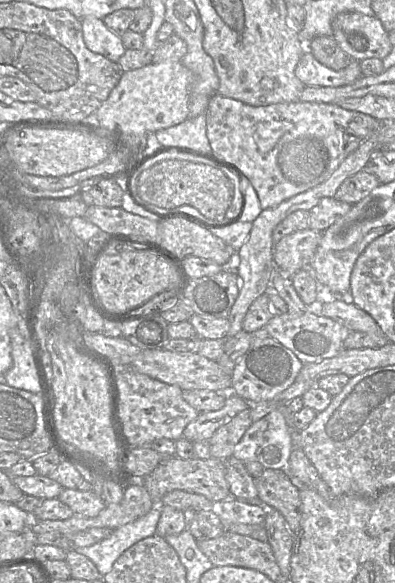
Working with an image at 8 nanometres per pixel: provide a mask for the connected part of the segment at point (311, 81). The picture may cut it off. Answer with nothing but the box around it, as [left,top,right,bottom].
[295,52,363,87]

